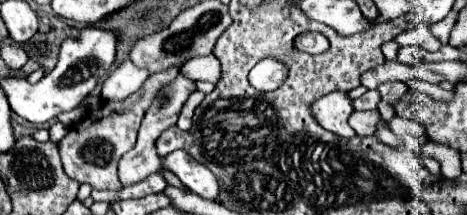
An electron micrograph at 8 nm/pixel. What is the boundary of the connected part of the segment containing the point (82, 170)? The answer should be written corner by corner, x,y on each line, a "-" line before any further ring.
144,85
140,91
132,93
124,101
112,101
112,103
100,103
98,109
90,109
86,117
72,125
68,135
58,143
64,173
70,179
76,179
78,183
90,183
94,189
110,189
110,191
120,191
122,183
118,179
118,161
122,159
128,149
134,147
136,143
136,133
138,127
144,119
144,113
152,101
146,99
144,95

